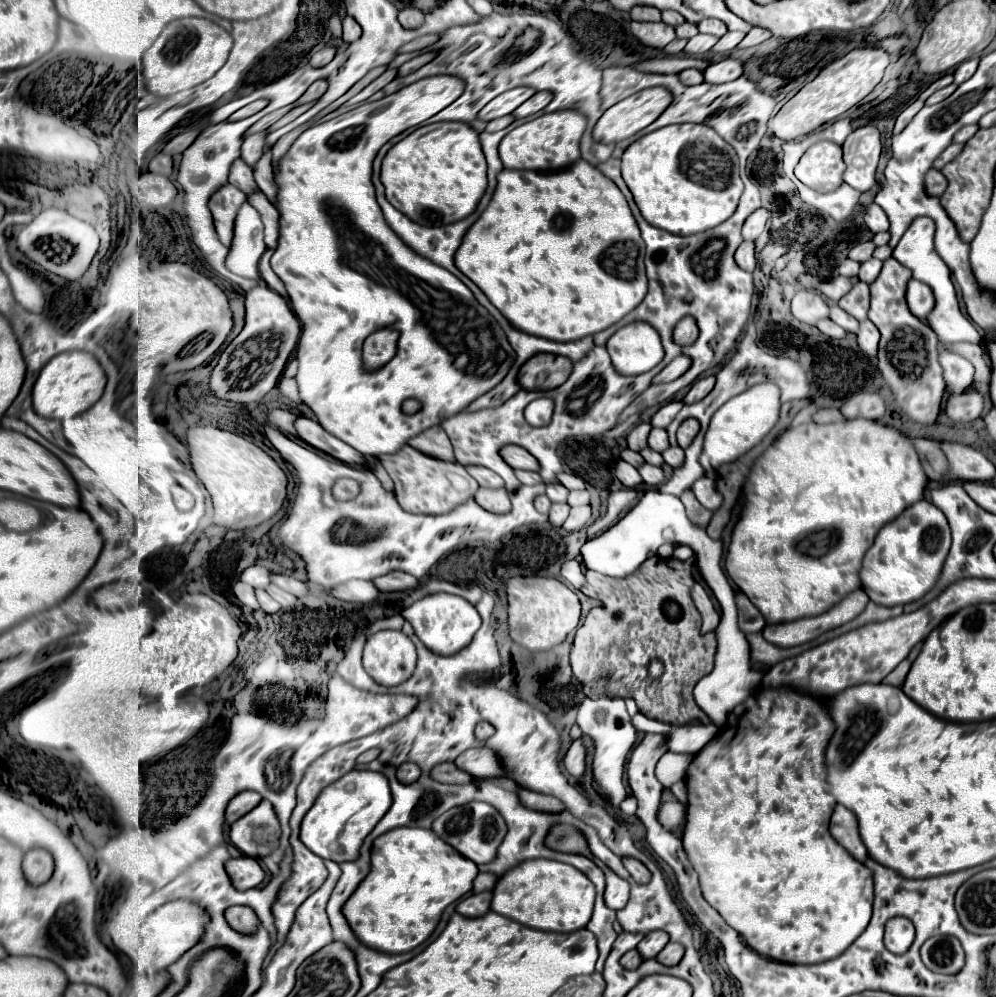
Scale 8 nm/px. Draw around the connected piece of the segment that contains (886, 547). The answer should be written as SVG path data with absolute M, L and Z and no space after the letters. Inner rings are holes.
M920 500L910 510L904 510L894 522L886 524L880 532L874 544L870 546L870 552L866 552L860 578L862 578L862 590L868 594L868 598L874 604L880 606L898 606L908 604L918 598L922 598L938 580L938 574L942 570L942 562L946 560L946 554L950 550L950 526L946 516L928 500Z

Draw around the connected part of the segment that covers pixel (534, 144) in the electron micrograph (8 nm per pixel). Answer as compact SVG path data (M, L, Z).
M558 110L552 114L544 114L536 120L530 120L512 132L508 132L500 146L500 160L504 168L516 170L560 170L574 164L580 158L580 138L586 128L586 118L576 110Z

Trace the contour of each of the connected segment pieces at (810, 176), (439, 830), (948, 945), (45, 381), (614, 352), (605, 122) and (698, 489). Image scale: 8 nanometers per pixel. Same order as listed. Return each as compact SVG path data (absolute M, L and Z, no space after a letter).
M816 142L804 152L794 174L818 192L832 192L844 184L842 170L842 148L834 142Z
M476 800L444 812L440 818L434 820L432 830L444 842L448 842L450 846L454 846L462 856L470 858L476 864L488 864L488 862L492 862L496 858L498 846L502 844L502 840L504 840L504 836L508 832L502 814L494 806L490 806L486 802L476 802Z
M932 936L920 948L922 962L932 972L956 974L964 966L964 950L954 936Z
M82 350L62 352L42 368L38 382L34 384L32 394L34 410L44 418L58 418L58 420L78 416L100 400L100 396L104 394L104 386L106 386L106 374L100 362L90 352Z
M646 322L622 326L606 342L606 350L612 358L614 370L622 376L644 374L664 358L660 336Z
M644 88L604 110L592 130L592 138L598 142L620 142L630 138L654 122L668 104L670 92L666 88Z
M704 476L704 478L700 478L698 482L694 482L692 492L696 494L698 502L700 502L704 508L716 510L716 508L722 504L722 496L716 492L714 480L710 480L710 478L706 478L706 476Z

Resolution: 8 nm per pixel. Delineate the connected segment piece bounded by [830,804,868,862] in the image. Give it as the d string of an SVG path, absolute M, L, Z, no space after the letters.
M836 804L836 810L830 820L830 832L836 838L838 844L842 844L856 860L866 860L866 846L858 832L858 820L856 816L842 804Z

